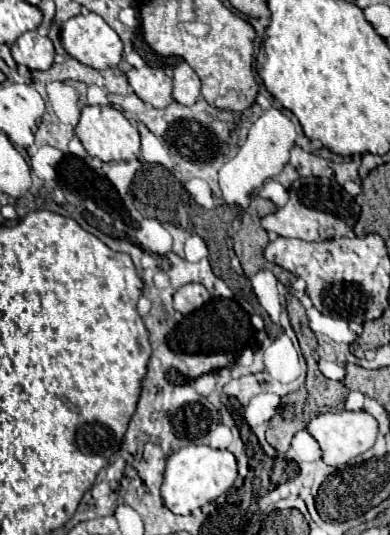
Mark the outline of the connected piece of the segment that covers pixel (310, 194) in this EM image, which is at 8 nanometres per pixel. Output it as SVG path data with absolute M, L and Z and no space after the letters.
M302 177L292 183L288 193L290 193L290 201L284 207L280 207L276 213L260 219L260 225L266 231L272 231L282 237L298 237L304 241L318 241L318 231L322 227L332 227L334 237L344 237L352 231L354 223L358 221L358 213L360 213L358 203L332 179Z

